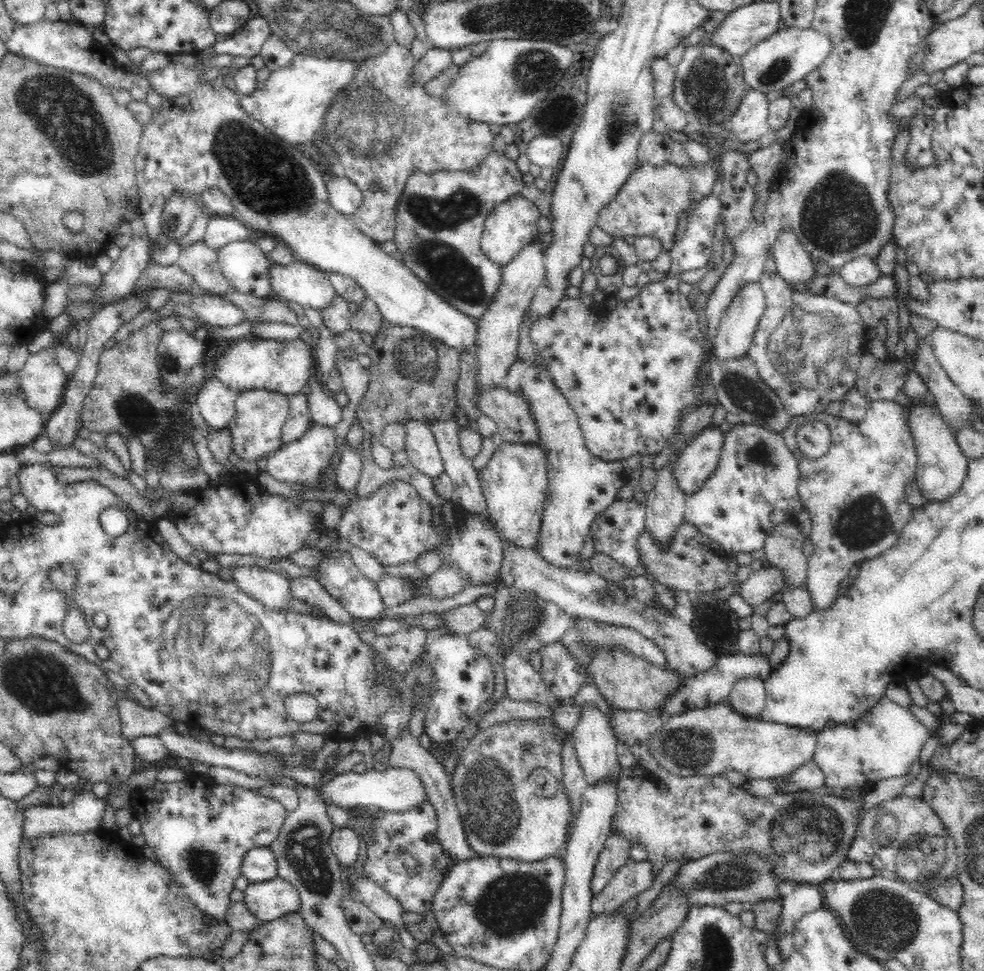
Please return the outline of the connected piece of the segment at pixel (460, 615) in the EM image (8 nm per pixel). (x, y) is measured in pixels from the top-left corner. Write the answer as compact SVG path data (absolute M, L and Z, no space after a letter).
M475 603L451 608L443 613L443 621L447 628L461 635L486 628L489 613L482 612Z

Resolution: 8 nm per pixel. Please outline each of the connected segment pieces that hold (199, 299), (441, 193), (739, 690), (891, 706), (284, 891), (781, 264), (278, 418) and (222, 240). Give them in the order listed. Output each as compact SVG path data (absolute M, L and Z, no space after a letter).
M202 293L192 296L190 307L205 324L212 326L234 326L246 319L240 307L218 295Z
M494 150L489 152L484 160L480 160L480 164L472 168L472 172L444 170L432 174L420 171L412 173L396 206L396 226L392 241L397 246L398 260L460 312L473 319L480 318L486 312L488 304L494 300L502 280L502 267L492 262L481 249L484 223L488 214L498 204L520 194L524 185L516 163L508 159L504 153L500 154Z
M744 676L732 686L726 702L744 717L758 718L766 706L764 680L757 676Z
M884 695L876 707L854 723L837 724L818 732L813 761L822 769L827 788L868 788L879 780L906 775L928 737L926 727L914 713Z
M274 878L250 883L244 890L244 905L258 922L272 921L300 912L300 897L290 882Z
M780 232L772 250L778 274L790 290L810 293L805 284L816 274L814 263L806 249L798 243L794 232Z
M266 389L242 391L236 398L235 411L236 414L227 427L233 439L233 454L248 462L256 463L261 456L269 456L280 450L283 446L282 428L289 416L289 402L286 395Z
M210 215L203 240L212 250L218 252L230 242L246 240L248 231L248 226L232 216Z

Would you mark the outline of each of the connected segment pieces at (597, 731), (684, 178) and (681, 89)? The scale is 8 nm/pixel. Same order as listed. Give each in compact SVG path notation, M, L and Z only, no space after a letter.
M584 703L581 708L581 715L578 724L570 732L584 778L589 785L595 785L600 781L612 781L616 783L620 776L620 763L616 758L616 748L618 748L617 738L611 727L609 718L594 706L594 704Z
M715 160L709 161L705 165L698 165L693 162L692 166L676 166L672 162L666 162L662 167L654 166L649 162L639 164L639 166L627 178L626 182L620 188L620 192L611 200L611 202L600 210L597 225L602 230L613 237L635 236L652 237L662 241L663 250L670 250L676 242L675 232L680 214L686 213L690 216L691 210L697 205L700 199L707 194L712 193L714 182L719 178L716 174L718 167Z
M712 43L689 46L684 51L682 60L680 60L680 63L675 67L677 70L676 78L674 78L672 97L678 107L680 107L691 120L699 121L707 131L729 120L738 108L743 96L751 90L744 81L738 59L728 54L723 48Z

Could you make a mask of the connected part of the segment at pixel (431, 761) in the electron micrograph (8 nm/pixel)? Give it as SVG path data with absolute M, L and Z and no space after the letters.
M402 729L398 736L390 741L391 751L386 763L387 766L396 768L407 768L417 774L422 781L423 787L427 794L427 801L433 805L438 817L437 837L444 850L457 862L470 860L476 856L472 847L466 841L462 819L460 819L459 808L456 806L453 797L453 788L451 787L451 777L446 771L446 767L422 747L408 729Z

